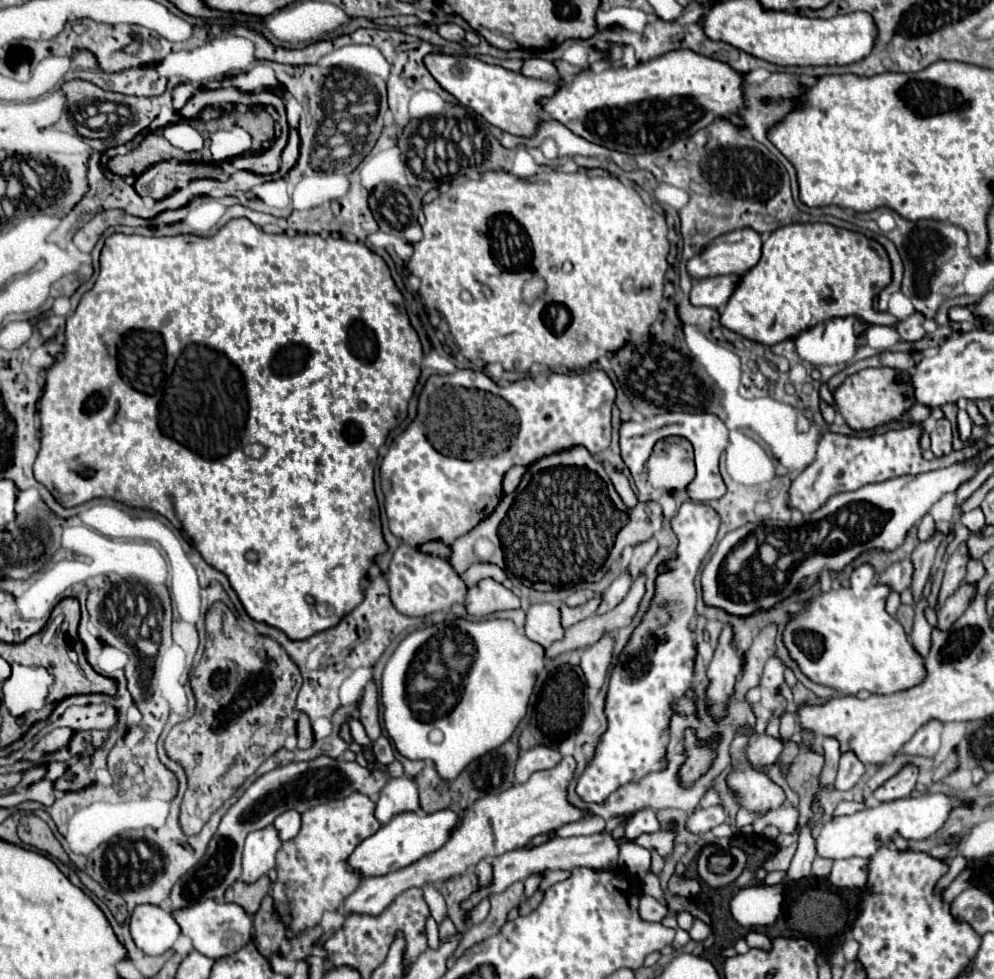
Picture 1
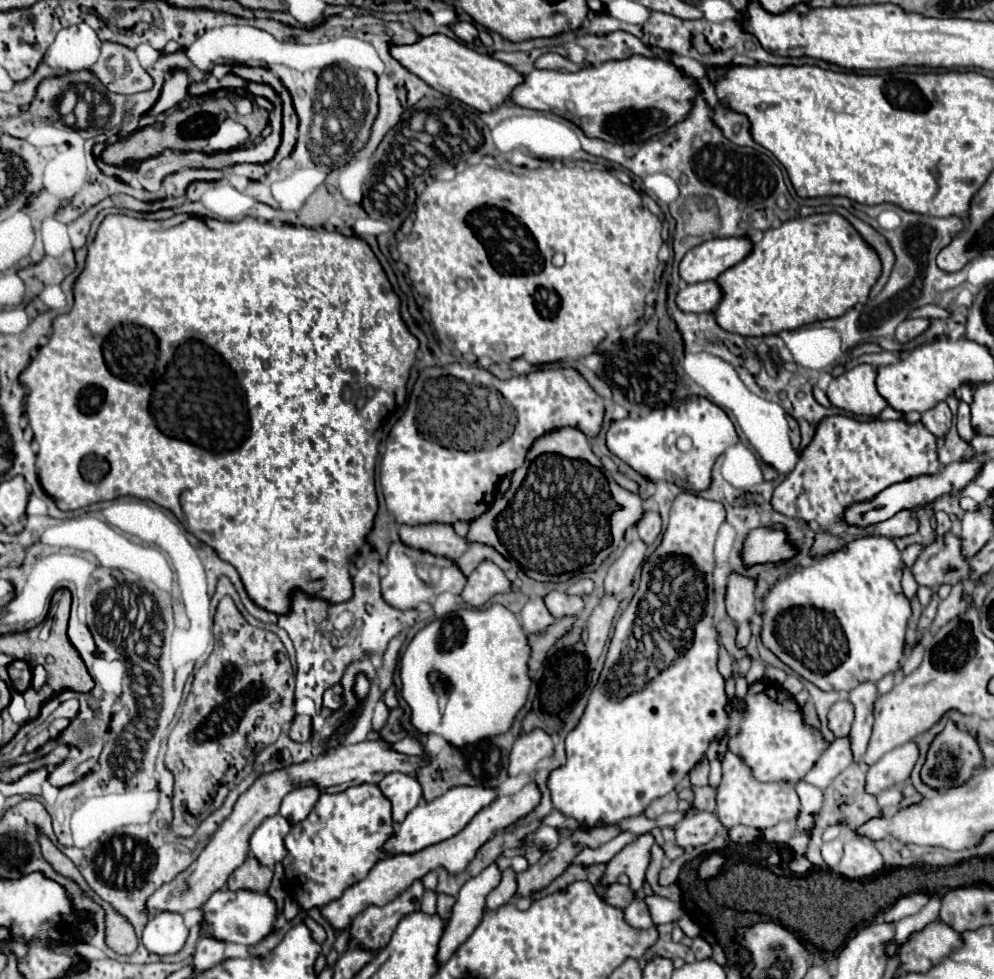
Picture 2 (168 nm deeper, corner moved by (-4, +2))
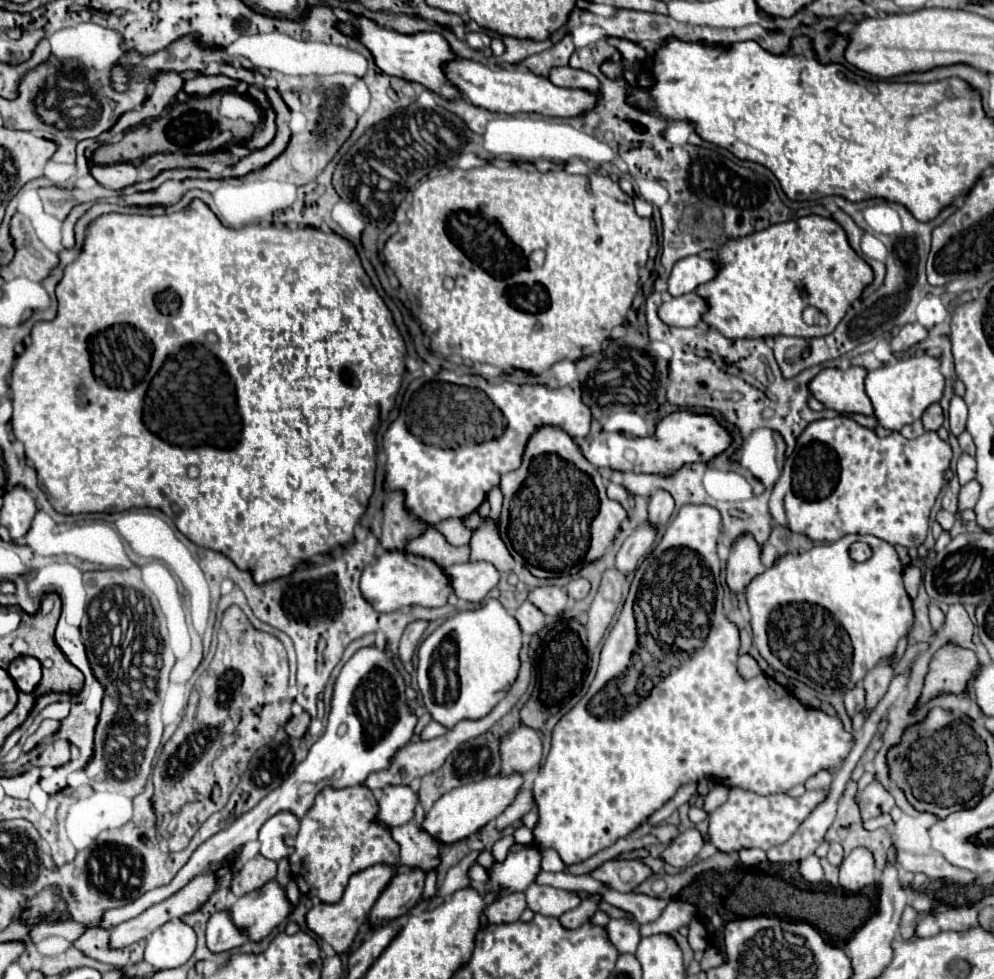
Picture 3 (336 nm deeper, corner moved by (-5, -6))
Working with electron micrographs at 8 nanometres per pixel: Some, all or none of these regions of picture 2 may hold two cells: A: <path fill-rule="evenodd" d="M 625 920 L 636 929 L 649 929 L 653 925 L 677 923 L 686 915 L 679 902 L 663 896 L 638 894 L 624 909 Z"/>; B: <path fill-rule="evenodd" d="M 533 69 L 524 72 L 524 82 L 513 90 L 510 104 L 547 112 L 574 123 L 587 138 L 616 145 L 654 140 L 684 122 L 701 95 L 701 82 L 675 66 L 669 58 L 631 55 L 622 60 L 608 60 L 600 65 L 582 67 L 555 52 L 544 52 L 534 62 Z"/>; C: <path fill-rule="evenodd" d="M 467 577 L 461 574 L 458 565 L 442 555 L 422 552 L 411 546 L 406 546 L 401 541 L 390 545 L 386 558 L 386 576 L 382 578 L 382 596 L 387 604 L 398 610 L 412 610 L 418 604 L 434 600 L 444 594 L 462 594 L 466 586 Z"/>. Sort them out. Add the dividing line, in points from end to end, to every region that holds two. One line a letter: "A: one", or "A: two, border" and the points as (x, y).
A: two, border (643, 895), (643, 900), (649, 908), (651, 920), (654, 924)
B: two, border (582, 67), (574, 71), (534, 68)
C: one

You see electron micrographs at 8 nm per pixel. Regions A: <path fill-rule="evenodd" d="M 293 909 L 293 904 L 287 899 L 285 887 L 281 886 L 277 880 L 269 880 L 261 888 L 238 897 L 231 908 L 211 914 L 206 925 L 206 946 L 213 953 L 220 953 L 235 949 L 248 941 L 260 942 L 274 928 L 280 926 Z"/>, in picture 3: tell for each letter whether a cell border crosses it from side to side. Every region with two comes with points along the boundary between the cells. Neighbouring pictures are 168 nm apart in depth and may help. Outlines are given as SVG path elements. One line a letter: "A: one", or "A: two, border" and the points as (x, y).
A: two, border (228, 908), (232, 920), (244, 932), (248, 940)

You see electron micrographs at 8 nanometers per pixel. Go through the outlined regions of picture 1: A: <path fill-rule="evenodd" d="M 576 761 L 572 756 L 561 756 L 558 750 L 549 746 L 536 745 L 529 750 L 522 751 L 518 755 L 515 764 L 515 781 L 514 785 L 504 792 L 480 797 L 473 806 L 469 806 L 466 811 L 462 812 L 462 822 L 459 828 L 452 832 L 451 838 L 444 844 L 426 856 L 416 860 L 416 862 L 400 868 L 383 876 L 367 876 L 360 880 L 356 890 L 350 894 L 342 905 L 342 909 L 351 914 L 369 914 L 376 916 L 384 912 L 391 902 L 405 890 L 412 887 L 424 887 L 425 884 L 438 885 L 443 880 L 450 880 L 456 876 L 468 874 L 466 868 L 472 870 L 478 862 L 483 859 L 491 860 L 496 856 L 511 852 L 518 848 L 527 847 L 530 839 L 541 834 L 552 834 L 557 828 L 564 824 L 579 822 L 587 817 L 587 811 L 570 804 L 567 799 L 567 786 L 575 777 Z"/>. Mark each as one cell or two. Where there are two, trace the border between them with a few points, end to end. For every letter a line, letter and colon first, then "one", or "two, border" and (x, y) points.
A: two, border (563, 757), (552, 767), (534, 771), (523, 782), (516, 782)

